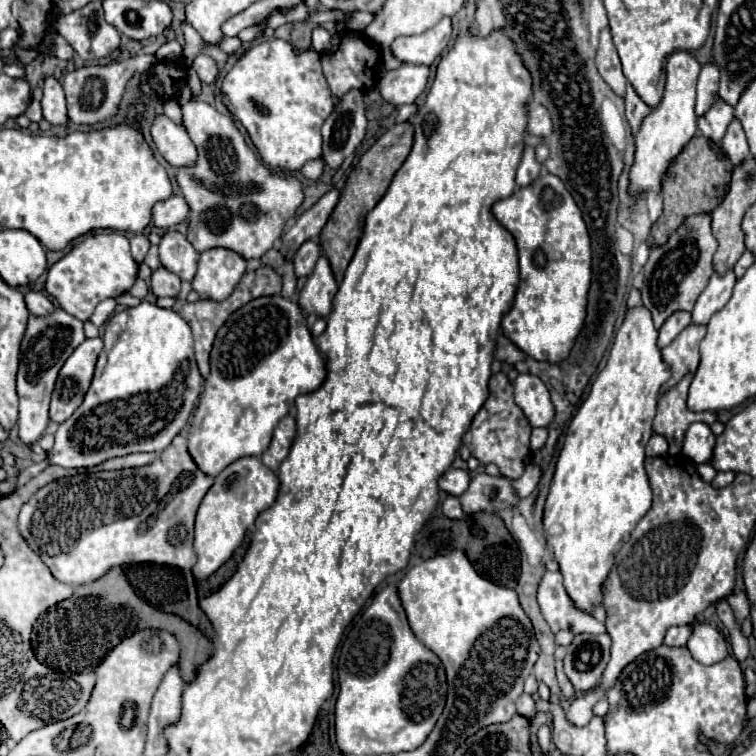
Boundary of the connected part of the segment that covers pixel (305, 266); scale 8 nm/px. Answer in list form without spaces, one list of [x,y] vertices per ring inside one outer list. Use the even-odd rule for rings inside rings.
[[[313,240],[303,242],[303,246],[297,250],[297,254],[293,258],[295,274],[297,276],[309,276],[315,268],[315,262],[319,256],[321,256],[321,248],[317,242],[313,242]]]

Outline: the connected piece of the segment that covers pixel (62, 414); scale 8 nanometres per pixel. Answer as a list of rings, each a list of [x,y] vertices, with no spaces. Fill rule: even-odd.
[[[101,338],[85,340],[75,348],[75,352],[63,364],[51,398],[49,416],[53,422],[57,424],[65,422],[81,406],[85,392],[91,384],[95,362],[101,348],[103,348]]]

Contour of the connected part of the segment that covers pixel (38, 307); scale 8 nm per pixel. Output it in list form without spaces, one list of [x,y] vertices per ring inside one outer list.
[[[33,290],[25,292],[25,304],[29,312],[35,316],[45,316],[53,310],[53,302],[47,300],[47,296],[43,296],[41,292],[33,292]]]

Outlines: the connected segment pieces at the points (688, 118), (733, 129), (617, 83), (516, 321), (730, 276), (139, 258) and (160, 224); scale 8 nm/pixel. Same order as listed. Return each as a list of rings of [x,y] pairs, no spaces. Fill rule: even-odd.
[[[677,50],[667,60],[667,84],[659,106],[647,114],[635,134],[635,164],[631,166],[631,186],[629,192],[637,194],[647,188],[661,188],[661,176],[673,162],[673,158],[683,150],[683,146],[697,134],[697,114],[695,114],[695,84],[699,76],[699,62],[693,52]]]
[[[737,118],[731,120],[731,124],[729,124],[729,128],[727,128],[725,136],[723,136],[721,148],[729,156],[729,160],[733,162],[733,166],[741,164],[743,158],[749,154],[749,144],[745,140],[745,132],[743,132],[741,122]]]
[[[609,28],[601,30],[599,50],[597,50],[597,68],[599,68],[601,78],[611,86],[611,90],[617,96],[625,98],[627,80],[625,80],[625,74],[623,74],[623,68],[621,68],[621,60],[619,60],[617,48],[615,48],[615,44],[611,40]]]
[[[549,172],[541,174],[533,184],[525,188],[517,188],[509,198],[497,200],[491,212],[495,220],[513,234],[517,242],[519,266],[521,266],[521,280],[513,304],[501,322],[503,332],[519,350],[533,356],[535,360],[559,362],[569,354],[583,326],[587,290],[591,284],[591,246],[589,246],[589,232],[581,218],[581,212],[573,196],[569,196],[565,184],[561,184],[561,180]]]
[[[729,270],[725,274],[713,274],[707,288],[701,292],[691,316],[693,316],[693,322],[695,324],[707,324],[711,320],[711,316],[721,310],[727,300],[731,298],[731,290],[733,290],[733,284],[735,284],[735,272]]]
[[[145,234],[131,236],[131,254],[135,258],[135,262],[143,262],[147,248],[149,248],[149,240],[145,238]]]
[[[171,196],[153,206],[153,224],[157,228],[171,228],[187,220],[189,204],[183,196]]]

